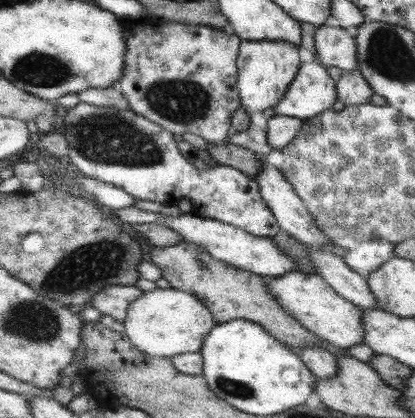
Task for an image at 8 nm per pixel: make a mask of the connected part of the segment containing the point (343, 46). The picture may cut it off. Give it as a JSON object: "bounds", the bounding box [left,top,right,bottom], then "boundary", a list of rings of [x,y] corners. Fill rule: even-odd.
{"bounds":[314,17,356,71],"boundary":[[[331,17],[321,26],[315,27],[314,60],[319,61],[325,68],[335,66],[341,71],[356,70],[354,33],[354,27],[341,28],[337,20]]]}

